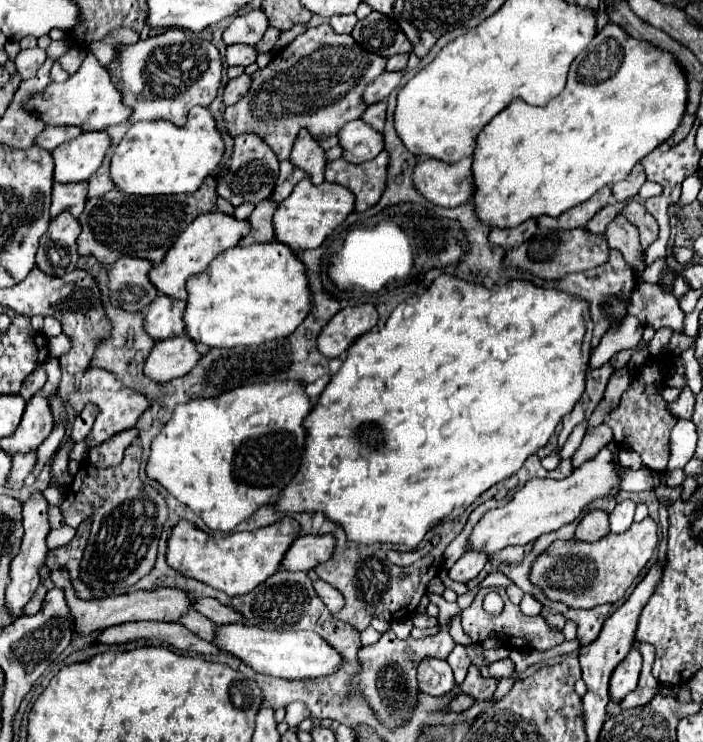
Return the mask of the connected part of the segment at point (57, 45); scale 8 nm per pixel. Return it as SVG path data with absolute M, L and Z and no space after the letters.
M52 41L49 47L46 49L47 58L57 60L60 56L64 55L68 49L69 47L65 44L64 41Z

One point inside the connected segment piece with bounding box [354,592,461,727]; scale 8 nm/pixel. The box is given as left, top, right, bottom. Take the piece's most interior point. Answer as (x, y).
(388, 679)

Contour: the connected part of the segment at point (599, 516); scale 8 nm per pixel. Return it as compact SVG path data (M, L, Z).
M590 511L580 519L574 541L554 541L534 561L530 581L540 585L552 601L562 601L570 607L576 605L574 609L592 609L602 603L616 603L626 595L626 589L640 575L658 543L658 526L649 516L634 523L626 533L616 535L610 533L608 513Z

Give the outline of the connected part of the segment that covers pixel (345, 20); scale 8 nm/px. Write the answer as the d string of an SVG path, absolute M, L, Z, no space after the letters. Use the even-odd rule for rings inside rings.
M350 13L350 15L334 15L334 17L330 17L328 23L332 25L332 29L336 33L352 33L356 21L358 21L358 17L354 13Z

